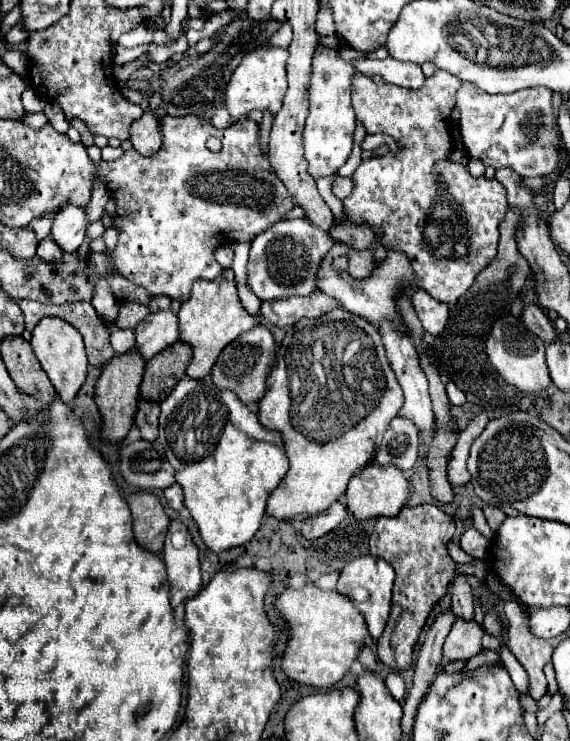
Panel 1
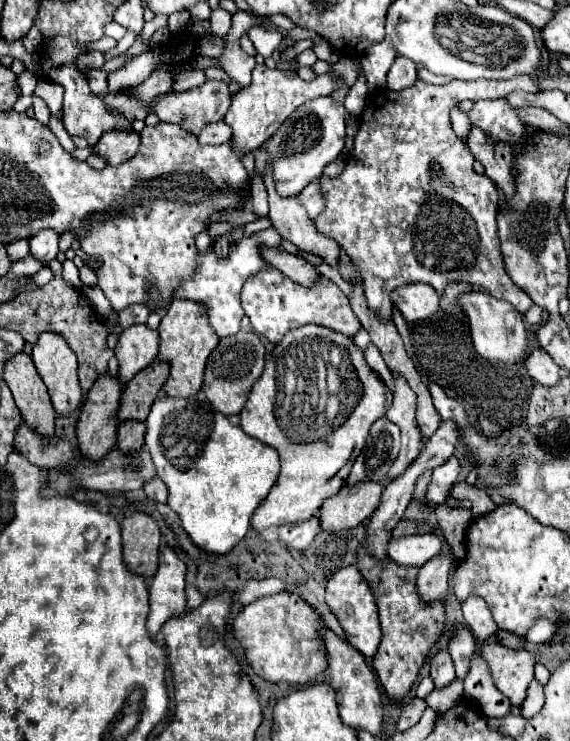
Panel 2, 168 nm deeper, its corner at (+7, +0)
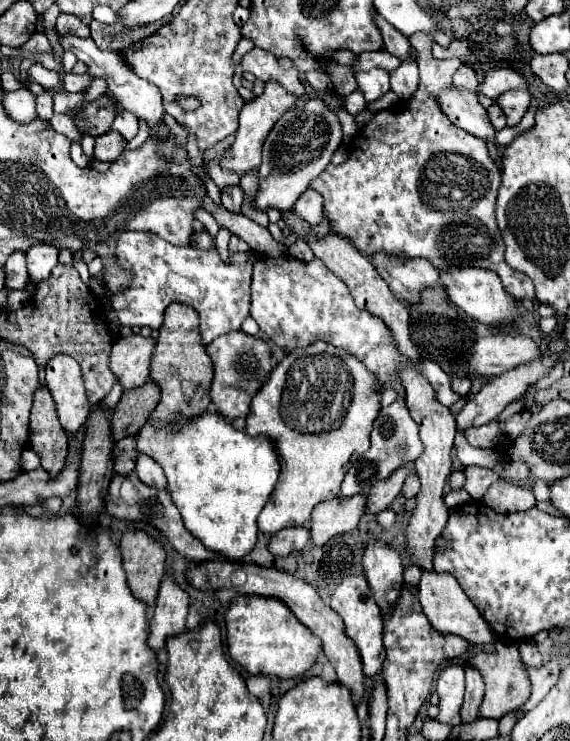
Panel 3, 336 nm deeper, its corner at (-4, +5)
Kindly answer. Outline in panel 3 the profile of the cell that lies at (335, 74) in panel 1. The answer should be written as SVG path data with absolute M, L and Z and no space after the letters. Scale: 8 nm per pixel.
M309 99L303 107L287 111L271 129L263 145L263 163L259 167L259 193L255 199L257 209L267 207L291 209L299 195L309 187L309 183L323 173L331 163L333 153L343 141L343 131L339 117L321 99Z

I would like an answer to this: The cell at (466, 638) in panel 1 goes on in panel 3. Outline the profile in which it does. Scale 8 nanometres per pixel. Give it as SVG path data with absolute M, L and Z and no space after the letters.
M451 663L441 671L437 679L437 693L439 693L439 707L441 707L437 719L449 725L459 725L461 723L459 709L465 693L463 665Z

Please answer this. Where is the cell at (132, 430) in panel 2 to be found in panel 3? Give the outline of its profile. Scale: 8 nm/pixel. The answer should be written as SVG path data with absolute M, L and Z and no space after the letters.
M125 437L123 441L117 441L113 449L115 473L121 473L121 475L131 473L135 469L135 457L137 457L135 437Z

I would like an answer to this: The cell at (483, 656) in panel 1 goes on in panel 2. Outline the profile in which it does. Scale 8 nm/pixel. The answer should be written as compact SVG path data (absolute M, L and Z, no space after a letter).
M452 682L448 688L442 690L432 690L432 694L426 698L426 704L434 710L434 712L446 712L452 706L456 706L462 698L462 682Z

